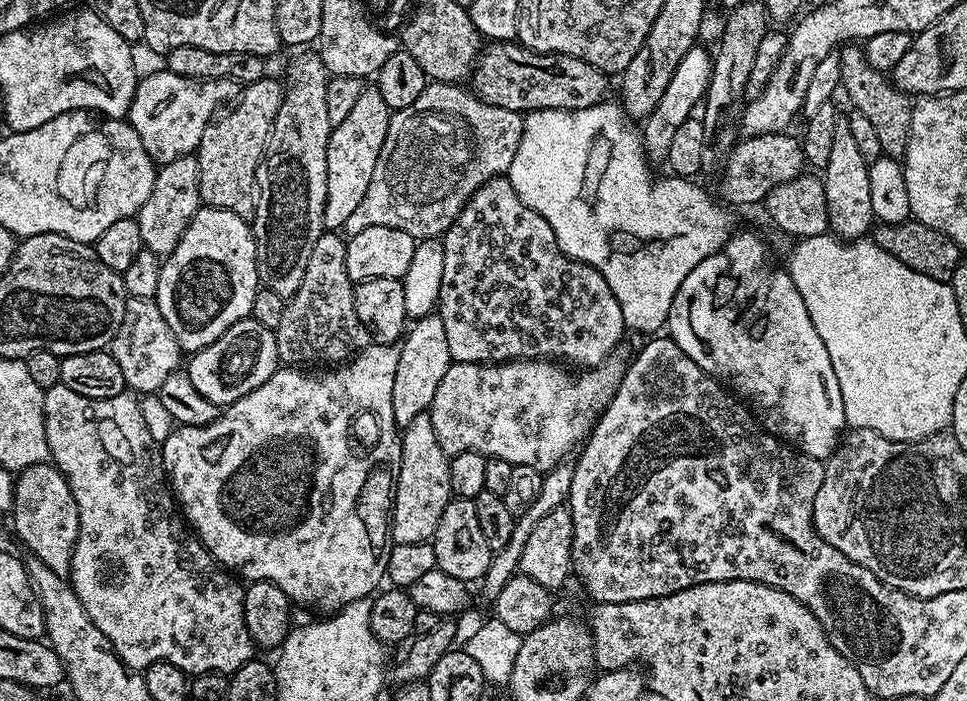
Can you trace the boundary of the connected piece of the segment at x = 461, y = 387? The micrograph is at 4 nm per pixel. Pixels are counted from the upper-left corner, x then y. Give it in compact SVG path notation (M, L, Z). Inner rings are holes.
M613 354L603 364L598 365L597 368L589 368L577 372L543 358L538 360L506 360L490 364L458 364L453 362L446 370L446 378L442 378L442 382L438 382L438 394L434 394L434 402L432 407L428 409L427 414L434 422L434 432L438 434L438 442L442 446L442 450L450 458L463 452L480 452L485 458L505 460L514 466L534 466L534 470L538 470L543 474L549 472L556 464L565 463L566 458L572 452L572 447L574 447L574 452L577 445L588 436L589 429L594 421L607 408L608 403L611 402L613 394L616 393L618 386L622 382L626 367L625 361L620 361L618 357L619 355Z

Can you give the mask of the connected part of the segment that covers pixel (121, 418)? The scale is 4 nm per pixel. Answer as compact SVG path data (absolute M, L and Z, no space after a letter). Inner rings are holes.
M59 382L45 391L44 421L46 422L46 442L51 463L55 464L72 491L74 502L78 502L78 538L72 555L70 569L70 583L74 594L78 594L78 602L86 606L86 614L90 614L90 622L106 634L112 644L112 649L120 656L120 660L129 669L143 670L154 662L170 662L189 674L201 672L222 672L231 674L239 670L248 660L253 659L254 645L250 634L246 630L244 621L244 588L239 579L231 580L229 573L217 564L208 553L207 548L190 531L189 525L182 519L174 493L166 479L164 471L164 457L158 442L150 434L146 426L146 418L140 409L140 400L135 395L125 394L114 398L82 398L82 394L74 394Z

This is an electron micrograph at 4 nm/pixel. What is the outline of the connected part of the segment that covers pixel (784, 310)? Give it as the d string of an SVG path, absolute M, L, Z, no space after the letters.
M733 231L731 238L718 251L710 254L710 258L698 262L698 266L694 266L694 270L686 274L686 282L678 286L678 294L674 294L666 317L666 332L707 376L711 376L713 380L719 380L721 385L731 389L751 409L760 427L768 435L775 436L777 440L791 446L795 451L805 456L812 456L821 462L827 461L828 457L835 452L836 445L840 443L846 431L846 421L844 419L844 395L842 390L838 390L838 377L835 376L834 366L830 363L830 353L826 350L826 342L822 342L822 337L818 335L818 330L814 330L814 322L810 322L806 302L802 302L802 294L798 294L798 286L794 286L787 267L775 268L772 265L772 260L768 257L768 248L764 245L762 237L755 236L752 232Z

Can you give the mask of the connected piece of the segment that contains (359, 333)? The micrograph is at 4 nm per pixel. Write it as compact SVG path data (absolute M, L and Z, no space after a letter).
M327 231L314 242L302 286L287 297L282 320L276 329L279 363L284 366L339 366L355 357L370 343L370 333L354 310L356 289L346 274L347 239L339 231Z

